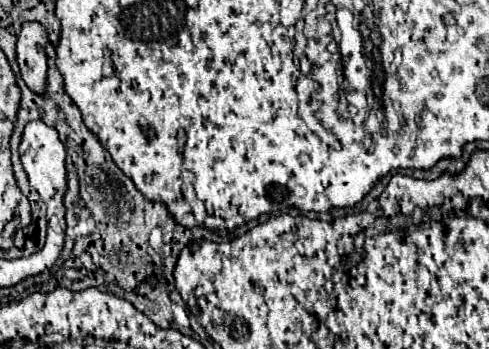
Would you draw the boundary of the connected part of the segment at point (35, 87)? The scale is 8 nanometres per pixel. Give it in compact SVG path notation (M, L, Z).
M24 23L22 33L18 37L18 65L24 83L38 95L46 93L46 41L48 35L42 23Z

